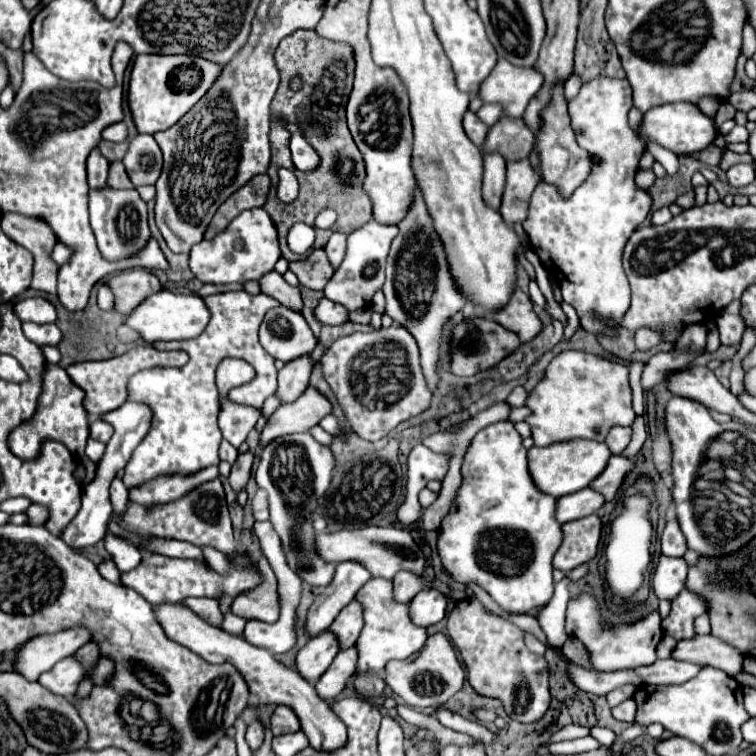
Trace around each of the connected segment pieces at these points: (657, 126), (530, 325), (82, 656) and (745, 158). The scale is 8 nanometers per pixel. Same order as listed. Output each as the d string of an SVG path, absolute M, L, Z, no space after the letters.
M674 102L674 104L662 104L658 108L652 108L650 112L644 114L642 130L648 138L656 140L658 144L672 150L678 156L686 156L686 154L704 150L718 136L718 126L714 124L714 120L708 118L706 114L702 114L700 108L690 102Z
M520 288L514 290L510 304L500 312L492 312L490 318L504 326L506 330L518 334L522 344L530 342L542 330L542 322L532 308L532 300Z
M88 642L88 644L86 644L82 650L78 650L74 656L84 664L84 668L92 668L94 662L96 662L96 658L100 656L98 644L96 644L96 642Z
M724 150L724 152L722 152L722 160L720 160L718 166L726 172L730 166L734 166L734 164L738 164L738 162L748 162L748 164L752 164L752 160L750 160L748 154L736 154L736 152Z

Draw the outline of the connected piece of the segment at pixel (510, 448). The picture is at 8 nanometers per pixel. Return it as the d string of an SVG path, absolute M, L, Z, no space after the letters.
M510 422L490 424L474 436L464 456L462 476L464 482L458 500L454 500L454 506L440 526L438 554L446 572L460 584L478 584L508 612L526 614L532 608L546 606L554 590L552 558L562 544L562 528L554 518L556 498L544 494L534 484L528 472L526 448Z

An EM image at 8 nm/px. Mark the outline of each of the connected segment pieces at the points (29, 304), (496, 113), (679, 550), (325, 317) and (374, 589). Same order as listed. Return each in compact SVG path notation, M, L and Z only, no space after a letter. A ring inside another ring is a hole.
M26 298L16 304L16 314L22 322L36 322L36 324L50 324L56 322L58 314L52 302L44 298Z
M482 104L482 108L476 114L486 126L494 126L500 120L500 116L504 114L504 108L500 104Z
M672 520L666 524L660 536L660 554L662 556L684 556L684 552L686 552L686 538L682 536L678 522Z
M322 298L318 308L316 308L316 318L322 322L322 324L344 324L348 322L348 310L342 306L342 304L334 304L330 302L328 298Z
M372 578L368 580L356 600L364 606L364 628L362 634L356 642L358 648L358 668L360 670L382 670L392 658L396 660L406 660L414 652L418 652L426 638L428 630L422 626L416 626L408 614L408 604L396 602L392 594L392 580L386 578Z

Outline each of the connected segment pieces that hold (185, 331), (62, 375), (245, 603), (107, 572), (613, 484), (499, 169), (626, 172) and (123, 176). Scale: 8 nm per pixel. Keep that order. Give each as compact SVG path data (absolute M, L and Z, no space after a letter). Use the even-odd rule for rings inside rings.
M160 290L148 300L144 300L126 320L128 326L140 332L146 342L156 340L190 340L204 332L210 320L210 310L198 294L174 294L168 290Z
M48 364L44 374L44 392L40 396L38 410L30 422L24 422L16 430L12 430L10 450L18 458L36 458L42 446L40 442L52 438L66 444L72 454L84 454L84 446L88 440L88 412L84 410L82 400L84 400L84 390L70 380L66 370L60 366Z
M263 554L259 558L258 568L264 575L262 586L256 586L256 588L240 594L232 604L232 612L246 620L254 618L254 620L262 620L262 622L276 622L278 614L280 614L277 579Z
M104 560L100 566L98 566L98 572L108 580L108 582L114 582L114 584L120 584L120 572L116 568L116 564L112 560Z
M612 456L606 470L602 472L602 476L598 476L598 480L594 480L590 486L596 492L602 492L608 502L612 502L616 498L620 486L624 484L624 478L634 470L634 464L636 464L636 458Z
M484 152L484 176L482 176L482 194L492 208L500 208L502 194L506 184L506 160L498 152Z
M594 78L582 84L578 96L572 98L568 104L572 130L576 134L580 148L596 156L598 162L590 170L590 176L574 190L574 194L568 200L562 200L554 186L540 182L530 202L528 220L522 224L528 234L530 246L538 254L542 266L546 268L550 278L556 284L560 284L564 302L578 312L580 326L594 336L614 336L620 328L618 324L622 322L622 316L630 306L630 284L622 268L622 252L632 232L646 220L652 208L652 196L648 194L648 190L638 188L634 182L634 176L638 172L638 162L646 150L646 144L628 126L630 108L632 108L632 88L628 80Z
M112 162L110 164L110 174L108 174L108 186L116 188L116 190L126 190L126 188L134 188L122 162Z

